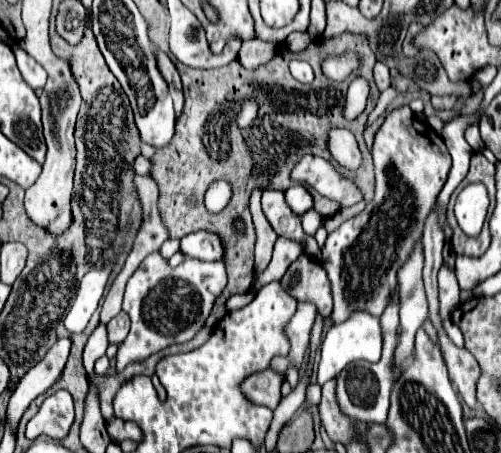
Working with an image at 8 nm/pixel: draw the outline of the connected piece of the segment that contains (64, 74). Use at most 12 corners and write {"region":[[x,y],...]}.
{"region":[[66,62],[46,64],[44,168],[28,218],[60,236],[72,222],[80,90]]}

